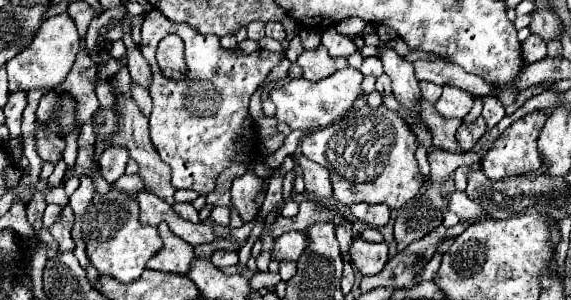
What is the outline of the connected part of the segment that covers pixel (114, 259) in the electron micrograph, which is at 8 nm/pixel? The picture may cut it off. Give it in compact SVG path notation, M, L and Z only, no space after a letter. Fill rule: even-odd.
M112 188L108 194L96 192L86 208L86 214L82 216L82 240L86 244L90 264L100 274L110 274L124 284L140 278L146 262L158 252L158 248L162 248L158 230L154 226L140 224L138 210L134 194Z

